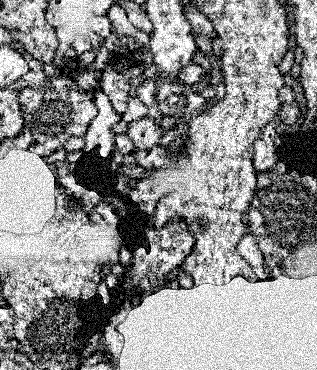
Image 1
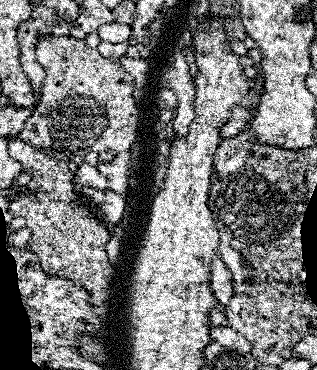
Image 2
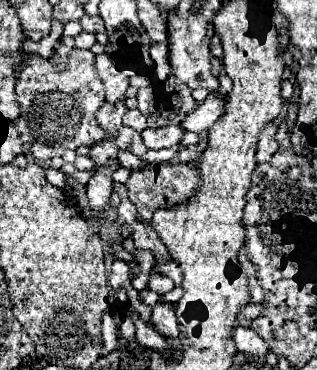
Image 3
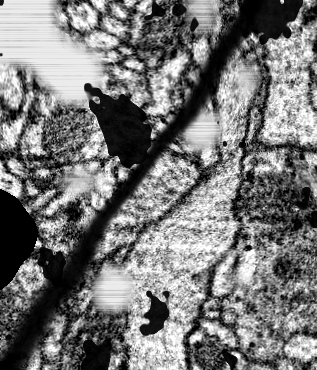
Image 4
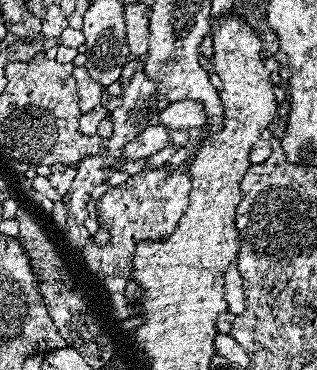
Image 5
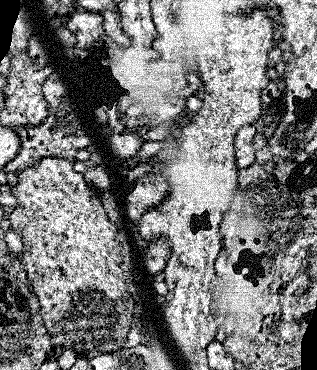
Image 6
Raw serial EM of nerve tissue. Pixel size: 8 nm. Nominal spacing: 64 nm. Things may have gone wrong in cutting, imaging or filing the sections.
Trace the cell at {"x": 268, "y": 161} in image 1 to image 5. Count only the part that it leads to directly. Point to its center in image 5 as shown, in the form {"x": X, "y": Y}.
{"x": 262, "y": 152}

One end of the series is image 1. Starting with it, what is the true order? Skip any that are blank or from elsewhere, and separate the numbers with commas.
1, 6, 3, 5, 2, 4

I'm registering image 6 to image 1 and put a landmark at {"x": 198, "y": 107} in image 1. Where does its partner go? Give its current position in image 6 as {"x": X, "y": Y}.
{"x": 172, "y": 113}

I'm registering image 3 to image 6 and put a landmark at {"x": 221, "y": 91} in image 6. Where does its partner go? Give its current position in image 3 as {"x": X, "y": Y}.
{"x": 243, "y": 88}

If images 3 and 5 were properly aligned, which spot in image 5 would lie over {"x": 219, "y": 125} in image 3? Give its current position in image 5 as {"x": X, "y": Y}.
{"x": 206, "y": 127}

